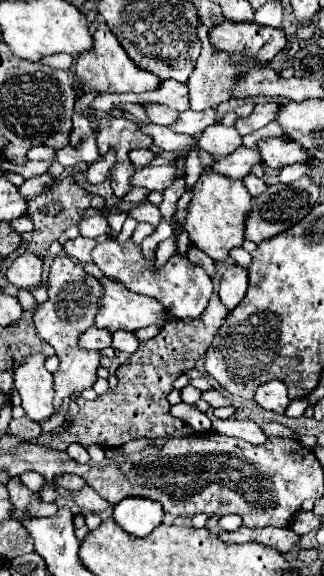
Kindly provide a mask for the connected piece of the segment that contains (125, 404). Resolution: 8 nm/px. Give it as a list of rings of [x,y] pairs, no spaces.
[[[214,294],[208,302],[206,312],[200,318],[178,320],[162,326],[156,338],[140,342],[138,350],[118,368],[116,372],[118,386],[114,390],[108,390],[106,394],[98,396],[92,402],[84,398],[76,398],[80,412],[72,420],[70,428],[62,430],[60,434],[54,432],[42,434],[38,440],[32,442],[40,446],[50,446],[54,450],[66,450],[72,442],[80,442],[84,446],[98,444],[102,448],[106,446],[118,448],[130,440],[140,440],[140,438],[154,440],[154,438],[170,436],[176,430],[182,430],[186,424],[170,416],[170,404],[166,400],[166,394],[172,390],[174,380],[178,376],[196,368],[196,364],[206,356],[214,336],[218,334],[218,328],[224,324],[224,318],[226,318],[226,308],[222,308],[222,302]]]

